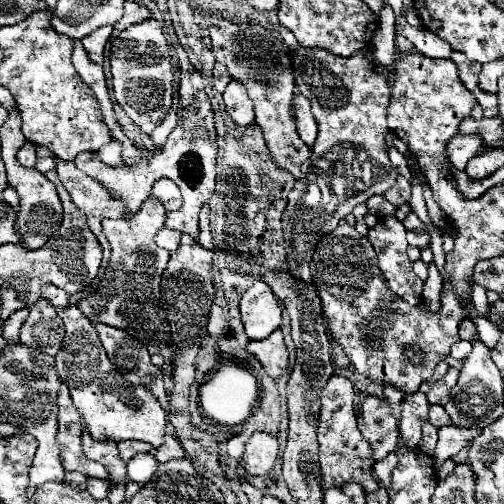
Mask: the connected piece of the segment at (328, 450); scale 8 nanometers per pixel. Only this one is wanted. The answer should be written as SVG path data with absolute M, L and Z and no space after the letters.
M331 376L325 384L325 390L321 392L321 414L317 436L319 436L319 460L323 470L323 492L327 492L331 486L343 488L347 482L357 482L371 492L377 490L377 482L371 478L374 464L371 446L355 426L357 424L355 400L357 400L355 386L351 380L343 376Z

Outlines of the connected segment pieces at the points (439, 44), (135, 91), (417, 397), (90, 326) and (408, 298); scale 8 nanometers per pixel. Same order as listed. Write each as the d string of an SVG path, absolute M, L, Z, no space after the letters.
M405 14L397 18L395 28L397 28L397 34L403 34L411 44L417 44L417 52L421 52L429 58L449 58L453 52L445 40L435 38L435 34L425 32L425 28L409 26L405 20Z
M149 18L119 32L111 42L109 60L115 102L141 128L141 132L149 134L165 118L173 100L173 86L169 86L169 82L173 82L173 64L169 44L163 34L163 22Z
M423 392L405 394L401 402L401 420L399 420L399 440L405 450L415 450L421 440L421 426L427 422L429 402Z
M75 306L59 308L59 318L65 322L65 340L57 352L59 378L69 386L75 408L83 414L89 432L97 440L143 440L159 448L165 440L165 412L157 398L145 386L129 384L109 362L95 324L89 322Z
M387 216L387 218L379 218L377 226L369 230L369 242L373 244L375 252L377 252L377 264L379 264L379 270L383 272L389 288L399 296L403 298L407 304L411 306L417 306L421 302L421 292L423 292L423 282L415 276L413 272L413 264L409 262L405 250L407 250L407 240L405 240L405 228L403 224L395 218L395 216Z

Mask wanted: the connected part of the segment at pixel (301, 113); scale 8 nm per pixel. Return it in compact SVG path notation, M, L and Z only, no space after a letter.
M297 94L293 98L293 108L295 108L295 122L297 122L297 132L301 140L311 148L315 138L317 138L317 122L311 114L309 100L303 94Z

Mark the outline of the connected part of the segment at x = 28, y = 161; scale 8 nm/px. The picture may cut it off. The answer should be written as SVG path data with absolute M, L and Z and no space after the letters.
M27 142L27 144L17 152L17 160L19 160L23 166L31 168L31 166L35 164L35 144Z

